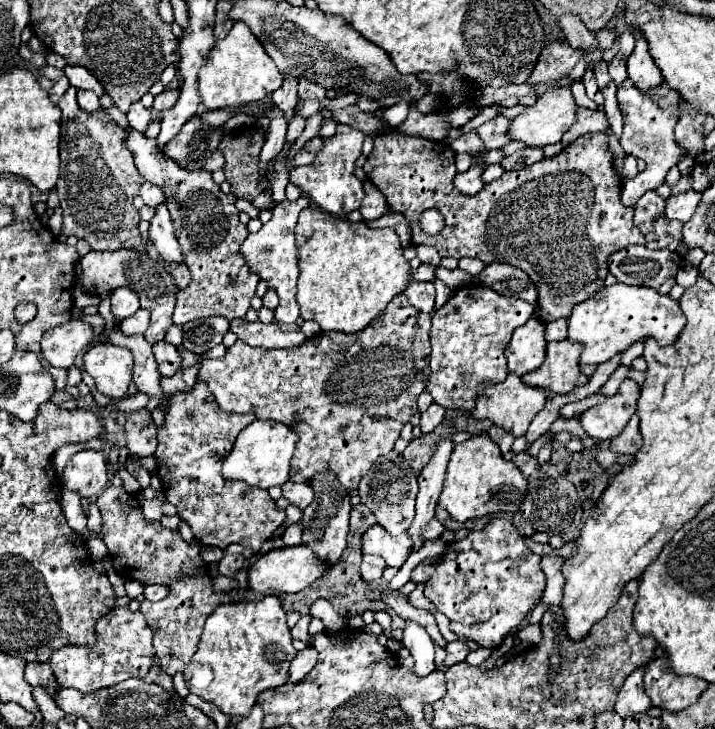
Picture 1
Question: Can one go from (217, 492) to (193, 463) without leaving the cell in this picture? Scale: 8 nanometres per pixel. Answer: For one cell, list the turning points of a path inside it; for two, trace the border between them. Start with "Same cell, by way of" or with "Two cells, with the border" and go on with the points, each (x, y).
Same cell, by way of (219, 484), (197, 472)

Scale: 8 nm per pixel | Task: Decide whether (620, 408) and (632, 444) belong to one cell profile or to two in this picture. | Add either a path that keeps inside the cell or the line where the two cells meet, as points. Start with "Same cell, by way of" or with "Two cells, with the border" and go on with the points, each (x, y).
Two cells, with the border (610, 440), (621, 434), (629, 419), (636, 414)

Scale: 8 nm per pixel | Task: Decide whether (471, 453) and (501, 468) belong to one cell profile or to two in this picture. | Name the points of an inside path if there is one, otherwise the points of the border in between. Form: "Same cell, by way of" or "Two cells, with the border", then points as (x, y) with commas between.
Same cell, by way of (480, 471)

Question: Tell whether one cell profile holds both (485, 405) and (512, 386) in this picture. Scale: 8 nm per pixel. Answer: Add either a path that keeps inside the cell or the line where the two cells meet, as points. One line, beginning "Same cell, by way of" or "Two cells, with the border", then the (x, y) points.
Same cell, by way of (500, 401)

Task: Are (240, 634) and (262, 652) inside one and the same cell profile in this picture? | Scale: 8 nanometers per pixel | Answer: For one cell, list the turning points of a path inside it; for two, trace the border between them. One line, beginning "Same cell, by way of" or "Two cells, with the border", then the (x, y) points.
Same cell, by way of (242, 624), (252, 636)

